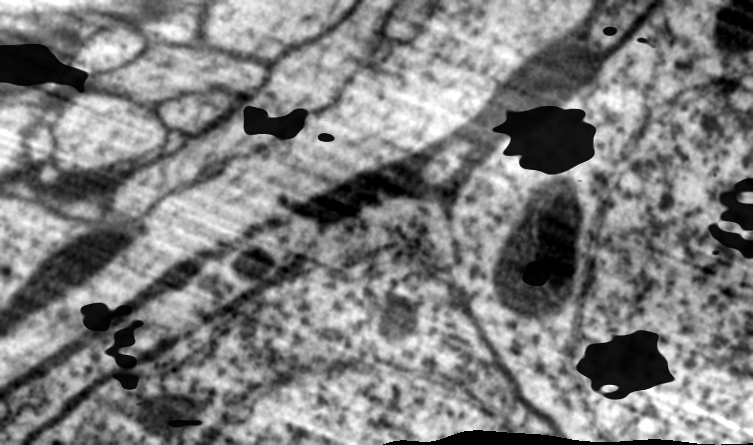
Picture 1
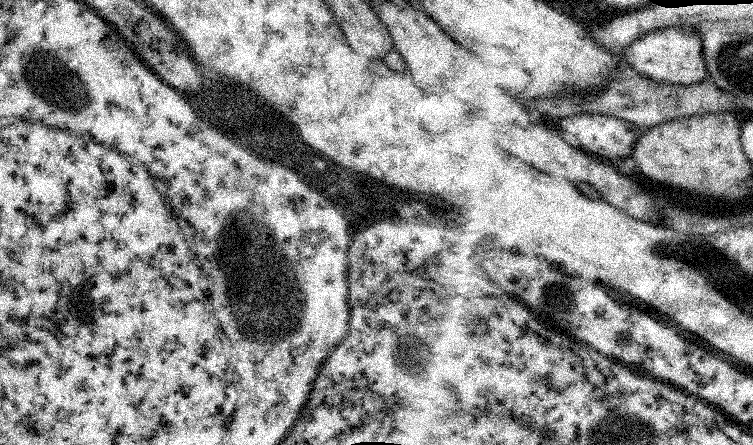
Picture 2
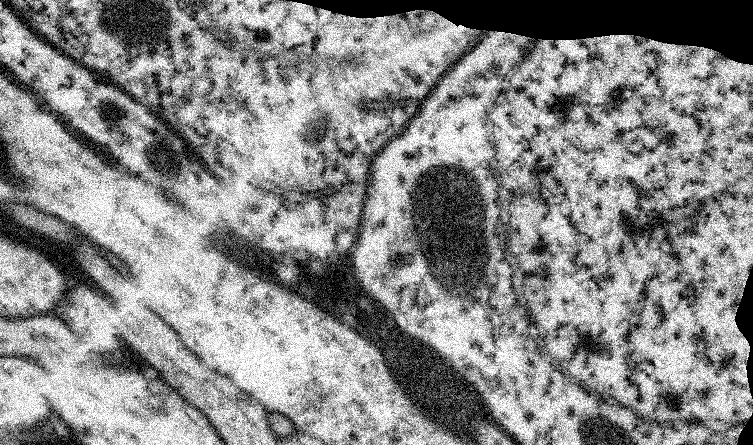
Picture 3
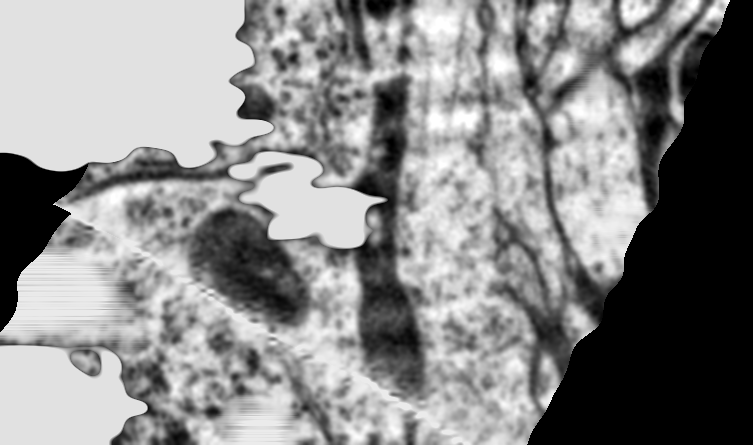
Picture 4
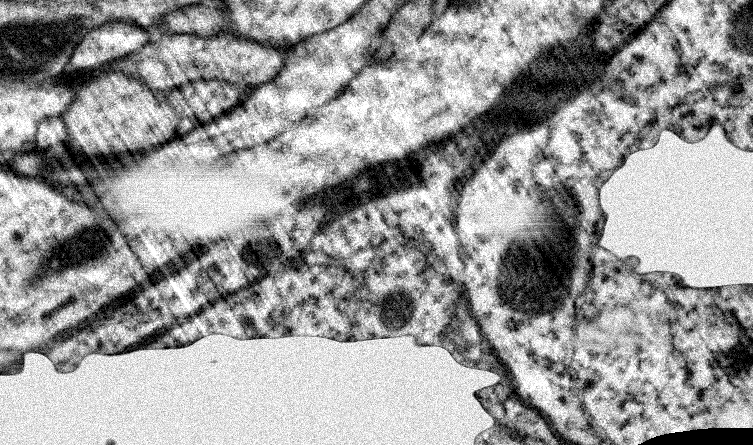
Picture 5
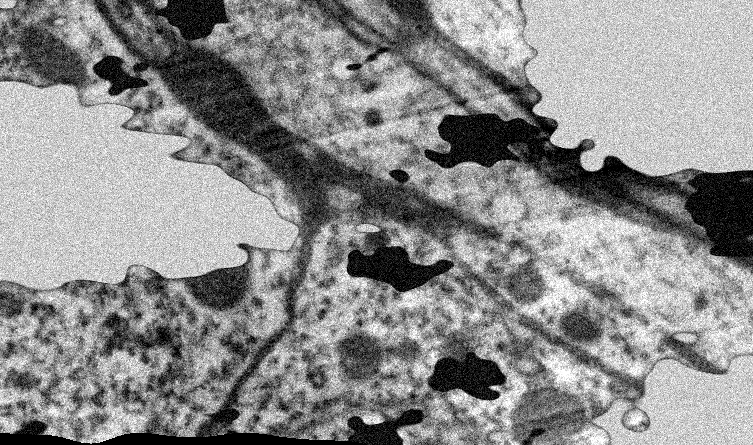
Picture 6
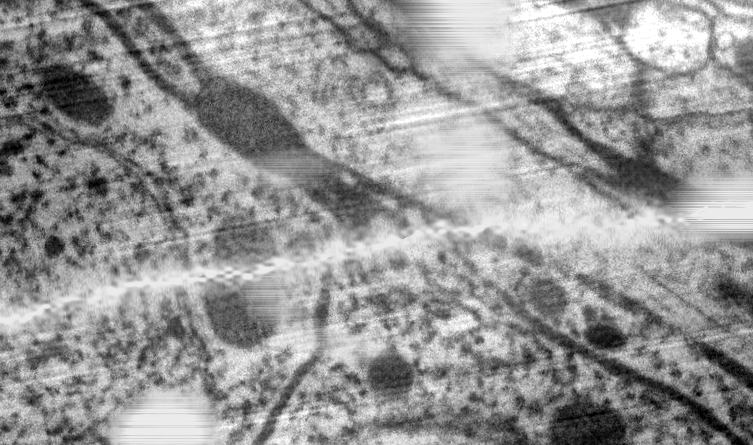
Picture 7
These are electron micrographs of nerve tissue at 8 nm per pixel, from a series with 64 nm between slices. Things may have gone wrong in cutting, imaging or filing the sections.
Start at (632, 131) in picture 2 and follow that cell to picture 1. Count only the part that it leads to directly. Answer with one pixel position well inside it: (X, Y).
(191, 114)

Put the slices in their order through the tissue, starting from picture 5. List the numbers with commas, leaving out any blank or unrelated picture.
5, 1, 4, 2, 3, 7, 6

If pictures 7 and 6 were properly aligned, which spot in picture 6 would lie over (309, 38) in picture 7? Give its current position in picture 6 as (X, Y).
(282, 8)

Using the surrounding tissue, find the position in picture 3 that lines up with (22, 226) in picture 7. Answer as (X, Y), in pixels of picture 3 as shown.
(675, 317)

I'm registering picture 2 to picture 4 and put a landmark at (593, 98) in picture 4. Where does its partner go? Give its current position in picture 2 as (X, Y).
(555, 58)

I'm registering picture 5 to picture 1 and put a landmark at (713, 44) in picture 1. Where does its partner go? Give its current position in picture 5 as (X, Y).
(722, 49)

